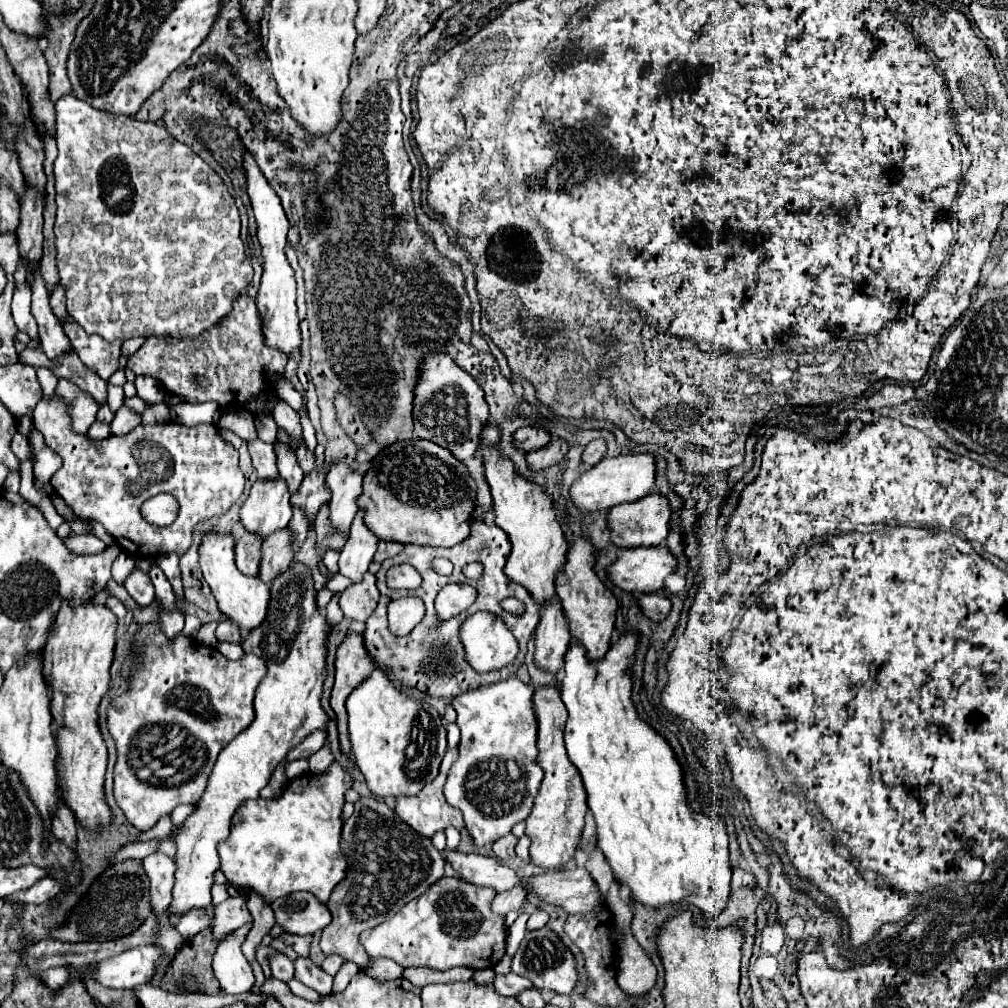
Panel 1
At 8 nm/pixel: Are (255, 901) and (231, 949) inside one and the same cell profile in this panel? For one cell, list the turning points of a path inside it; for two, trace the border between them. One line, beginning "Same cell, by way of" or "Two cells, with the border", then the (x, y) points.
Two cells, with the border (250, 962), (243, 955), (242, 946), (245, 942), (246, 936), (252, 929), (252, 923)

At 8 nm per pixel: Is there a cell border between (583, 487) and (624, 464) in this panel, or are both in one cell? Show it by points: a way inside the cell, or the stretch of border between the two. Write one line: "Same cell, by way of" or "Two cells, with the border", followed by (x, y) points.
Same cell, by way of (607, 481)

